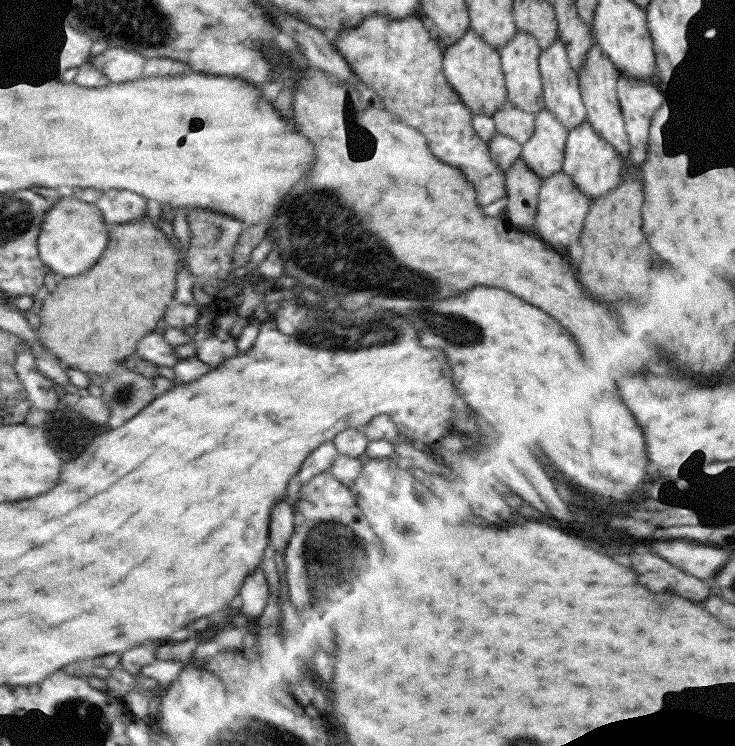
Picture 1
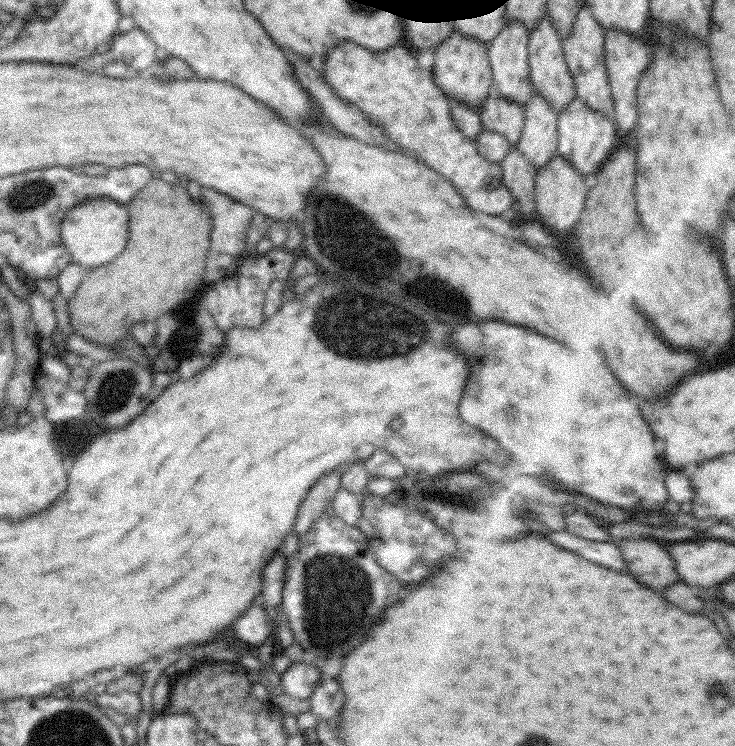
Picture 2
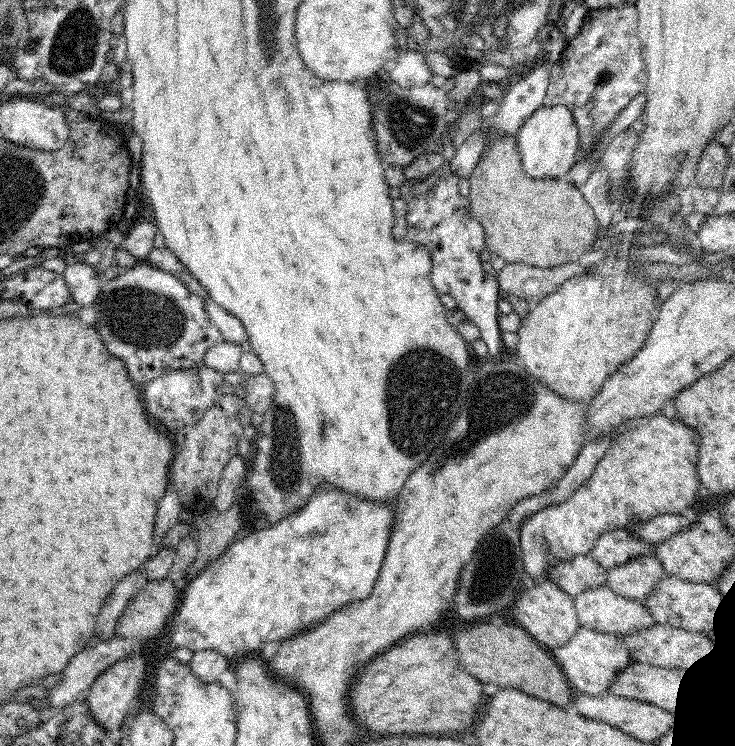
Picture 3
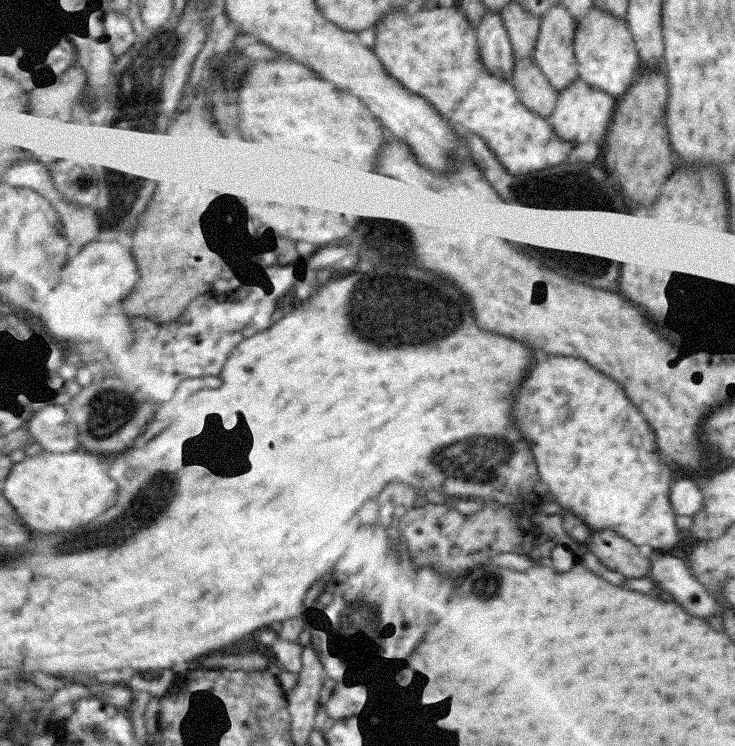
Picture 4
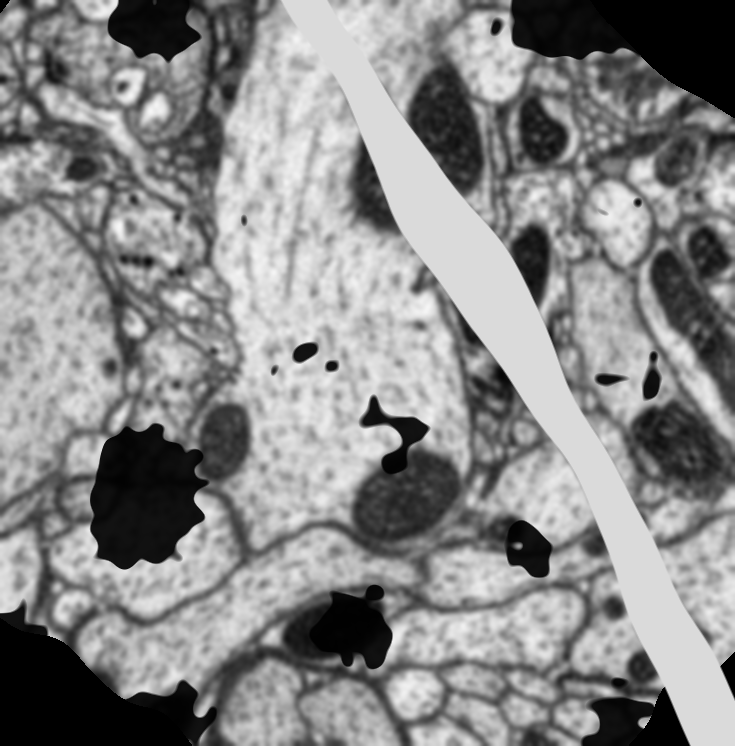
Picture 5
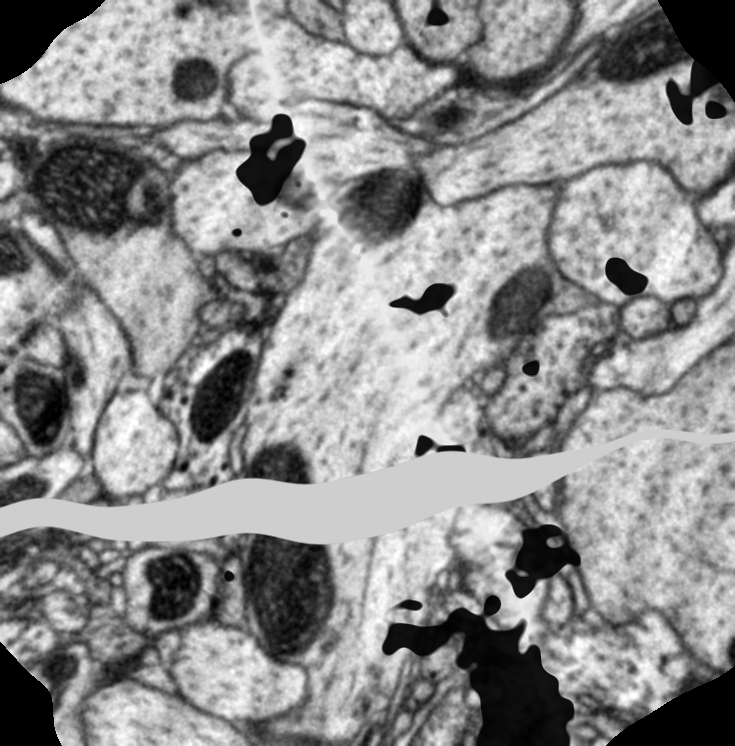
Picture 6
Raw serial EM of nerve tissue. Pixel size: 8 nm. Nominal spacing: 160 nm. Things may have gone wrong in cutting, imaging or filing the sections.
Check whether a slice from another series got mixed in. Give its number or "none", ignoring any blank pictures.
none

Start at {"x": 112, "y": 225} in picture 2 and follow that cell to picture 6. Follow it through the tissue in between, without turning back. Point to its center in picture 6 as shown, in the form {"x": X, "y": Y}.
{"x": 134, "y": 450}

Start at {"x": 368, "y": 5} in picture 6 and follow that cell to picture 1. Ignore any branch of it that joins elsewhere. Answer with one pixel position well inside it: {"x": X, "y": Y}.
{"x": 564, "y": 206}

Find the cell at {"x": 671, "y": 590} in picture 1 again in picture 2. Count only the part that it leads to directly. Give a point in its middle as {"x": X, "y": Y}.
{"x": 651, "y": 563}

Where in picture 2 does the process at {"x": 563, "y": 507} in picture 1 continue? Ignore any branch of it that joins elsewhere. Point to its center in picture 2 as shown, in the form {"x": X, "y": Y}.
{"x": 581, "y": 524}

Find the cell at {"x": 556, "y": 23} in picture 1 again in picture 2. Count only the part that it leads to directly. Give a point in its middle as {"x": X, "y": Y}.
{"x": 530, "y": 0}

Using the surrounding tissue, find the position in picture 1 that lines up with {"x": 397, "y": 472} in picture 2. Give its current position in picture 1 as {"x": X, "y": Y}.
{"x": 400, "y": 446}

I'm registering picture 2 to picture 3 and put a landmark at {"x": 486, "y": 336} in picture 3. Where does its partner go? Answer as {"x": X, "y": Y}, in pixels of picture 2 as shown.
{"x": 304, "y": 258}

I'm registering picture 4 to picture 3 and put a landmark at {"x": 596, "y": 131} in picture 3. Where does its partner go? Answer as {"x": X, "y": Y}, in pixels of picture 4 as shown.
{"x": 71, "y": 220}

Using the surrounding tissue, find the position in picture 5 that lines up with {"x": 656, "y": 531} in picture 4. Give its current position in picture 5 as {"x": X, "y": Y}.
{"x": 75, "y": 544}

